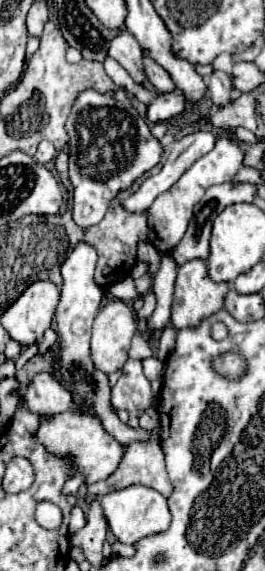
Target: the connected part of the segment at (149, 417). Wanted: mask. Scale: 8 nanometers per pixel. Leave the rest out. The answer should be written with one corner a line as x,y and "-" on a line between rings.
150,408
140,416
140,428
156,428
156,426
158,426
158,412

